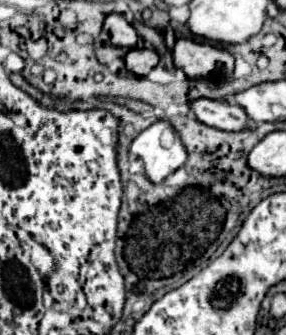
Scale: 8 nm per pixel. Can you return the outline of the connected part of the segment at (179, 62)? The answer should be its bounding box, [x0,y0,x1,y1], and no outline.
[173,38,235,78]

